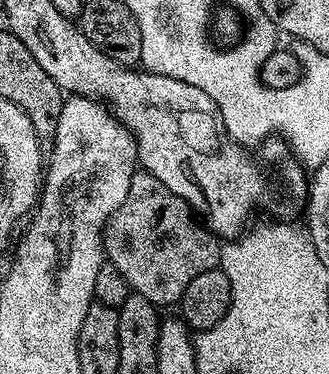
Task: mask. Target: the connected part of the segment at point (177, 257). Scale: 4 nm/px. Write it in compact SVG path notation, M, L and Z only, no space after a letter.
M137 172L134 173L133 179L131 180L131 186L127 188L127 196L123 200L123 204L119 204L119 208L115 208L115 212L109 218L108 222L105 223L105 229L103 231L103 254L107 259L108 265L119 268L119 272L125 277L125 283L129 285L129 289L132 293L141 294L147 300L151 300L154 306L164 308L164 306L171 305L172 302L173 305L180 303L183 292L187 288L187 284L189 284L195 276L199 276L208 270L218 269L221 261L221 246L216 240L218 241L218 239L202 225L193 207L190 206L185 199L181 198L175 192L171 192L171 188L164 186L155 176L151 176L144 172Z

